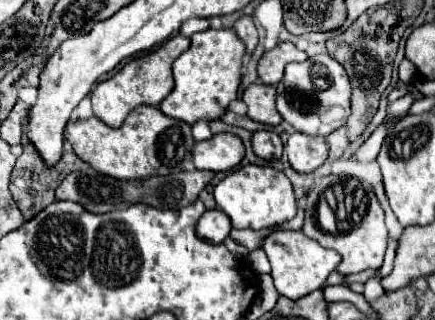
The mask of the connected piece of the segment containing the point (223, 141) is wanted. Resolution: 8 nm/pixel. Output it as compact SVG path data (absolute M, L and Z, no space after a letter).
M216 133L214 137L196 143L192 155L196 169L210 169L218 173L240 165L244 157L244 145L242 139L232 133Z

